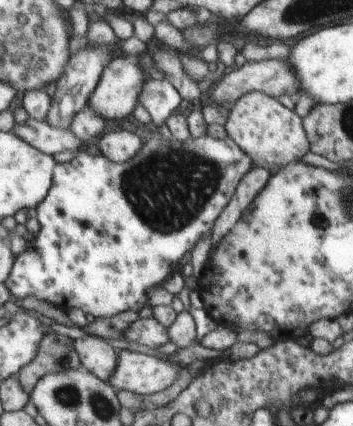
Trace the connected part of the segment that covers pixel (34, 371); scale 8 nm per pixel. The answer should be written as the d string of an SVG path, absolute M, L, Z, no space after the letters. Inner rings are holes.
M53 332L43 334L35 358L22 367L17 377L23 390L29 395L37 381L48 372L77 369L81 366L74 342Z

